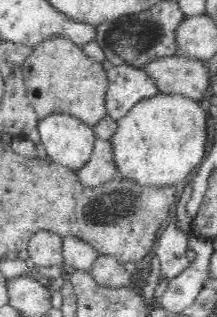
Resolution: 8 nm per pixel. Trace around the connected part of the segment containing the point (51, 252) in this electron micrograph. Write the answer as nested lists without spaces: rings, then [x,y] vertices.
[[[36,231],[30,237],[27,250],[37,266],[64,265],[63,237],[53,231]]]

